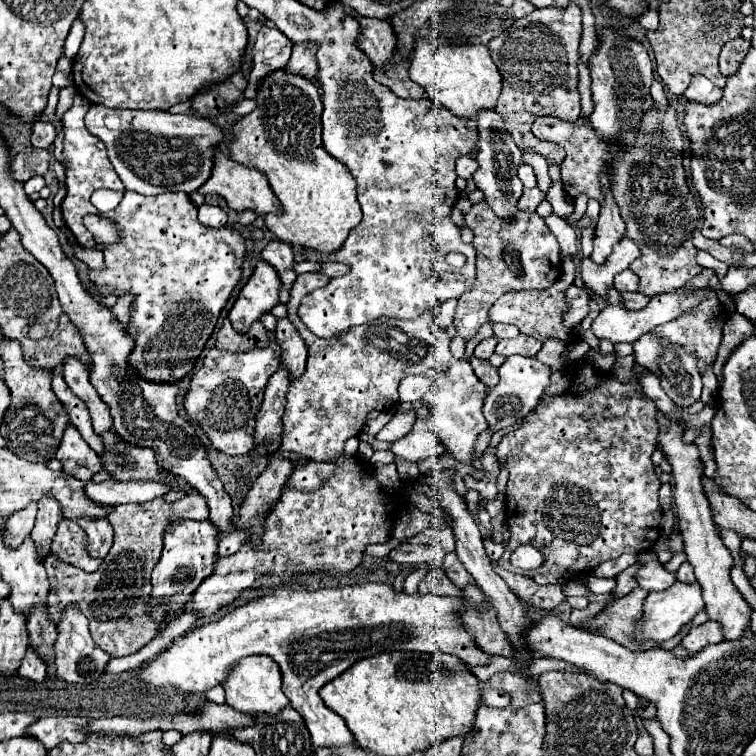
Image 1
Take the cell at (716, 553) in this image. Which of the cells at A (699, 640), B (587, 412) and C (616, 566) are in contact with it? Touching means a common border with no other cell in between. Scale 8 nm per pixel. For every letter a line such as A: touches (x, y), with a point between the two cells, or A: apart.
A: touches (720, 626)
B: touches (656, 433)
C: apart

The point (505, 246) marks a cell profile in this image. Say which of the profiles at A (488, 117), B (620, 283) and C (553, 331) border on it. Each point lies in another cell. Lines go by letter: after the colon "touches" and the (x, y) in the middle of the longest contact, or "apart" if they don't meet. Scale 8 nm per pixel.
A: touches (495, 213)
B: apart
C: touches (524, 289)

